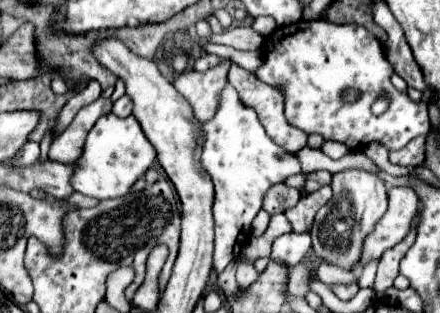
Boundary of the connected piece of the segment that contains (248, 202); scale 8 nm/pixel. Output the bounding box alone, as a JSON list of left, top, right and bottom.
[201,82,299,272]

